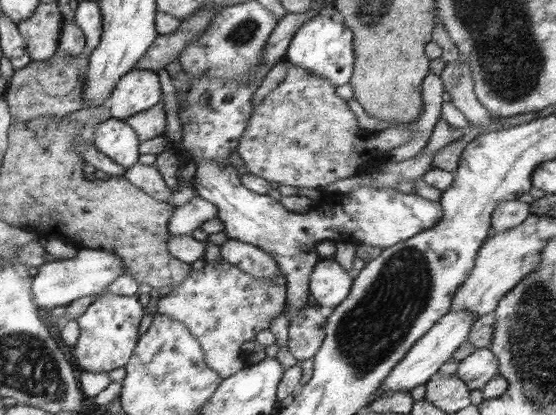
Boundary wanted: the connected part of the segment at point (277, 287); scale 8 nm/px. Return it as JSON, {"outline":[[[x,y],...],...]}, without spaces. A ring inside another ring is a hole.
{"outline":[[[219,257],[203,269],[189,271],[179,289],[158,300],[156,312],[187,327],[203,351],[205,364],[223,380],[247,366],[241,344],[268,328],[271,318],[284,310],[285,298],[285,277],[280,270],[269,279],[255,279]]]}

